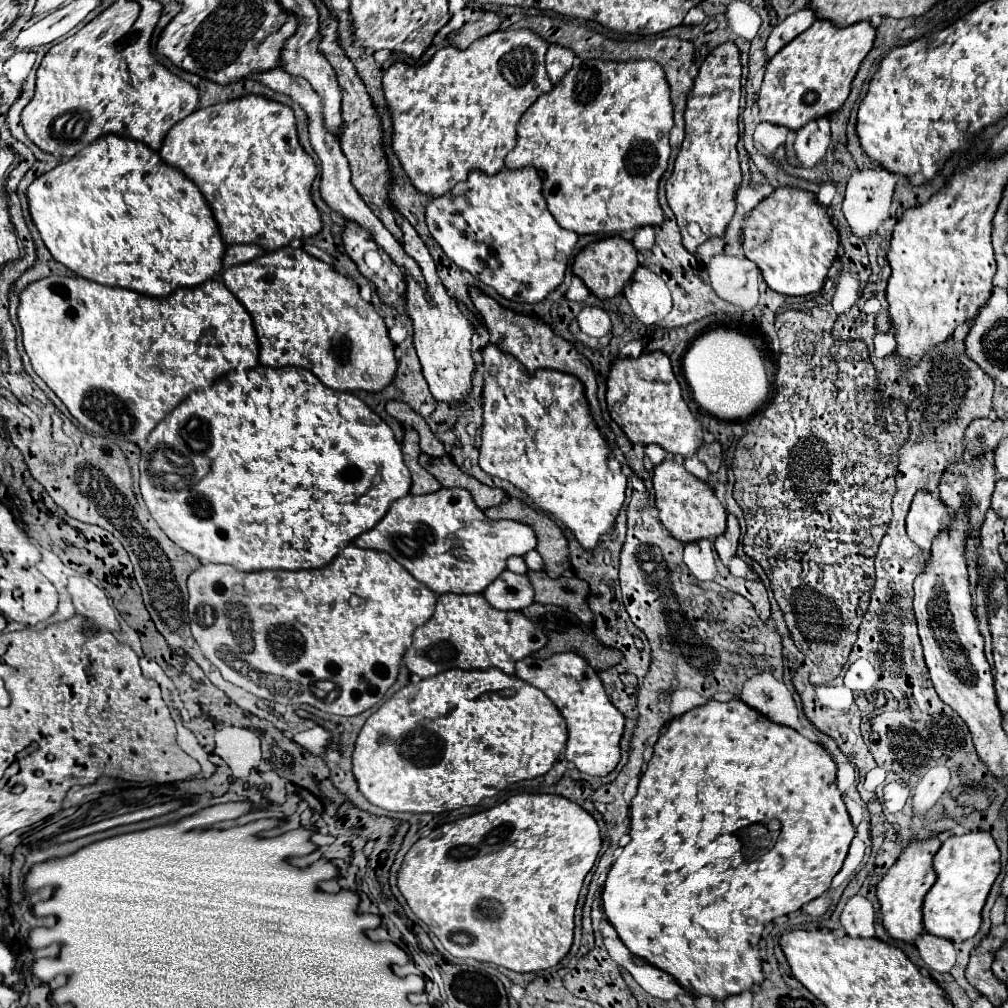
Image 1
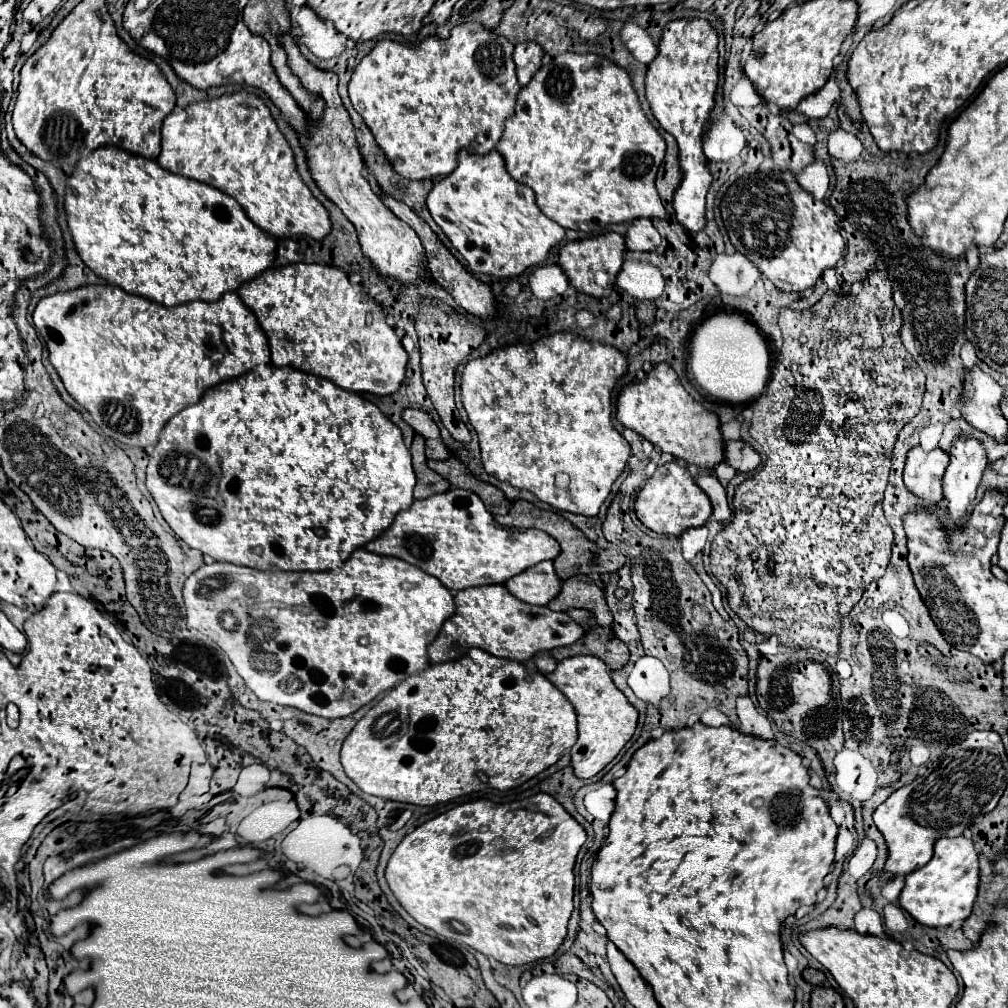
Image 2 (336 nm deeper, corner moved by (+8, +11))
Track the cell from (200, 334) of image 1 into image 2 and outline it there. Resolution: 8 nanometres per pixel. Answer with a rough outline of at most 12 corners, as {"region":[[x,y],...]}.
{"region":[[117,285],[33,325],[99,429],[153,451],[205,389],[269,363],[235,291]]}

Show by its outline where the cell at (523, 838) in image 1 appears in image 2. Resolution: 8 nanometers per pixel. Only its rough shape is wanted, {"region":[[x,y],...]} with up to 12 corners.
{"region":[[463,803],[385,869],[415,921],[505,965],[553,955],[585,829]]}

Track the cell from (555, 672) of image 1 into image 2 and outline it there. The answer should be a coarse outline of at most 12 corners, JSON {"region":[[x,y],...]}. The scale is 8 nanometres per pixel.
{"region":[[599,657],[547,679],[577,711],[575,775],[595,777],[633,737],[637,709]]}

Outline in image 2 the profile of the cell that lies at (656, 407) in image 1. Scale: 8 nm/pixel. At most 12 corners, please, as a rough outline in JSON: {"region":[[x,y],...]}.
{"region":[[669,363],[617,397],[617,421],[687,465],[723,461],[717,415]]}

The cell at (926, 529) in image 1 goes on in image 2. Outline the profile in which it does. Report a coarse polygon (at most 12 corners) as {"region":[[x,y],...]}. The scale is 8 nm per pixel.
{"region":[[939,447],[907,453],[903,481],[925,503],[943,499],[949,455]]}

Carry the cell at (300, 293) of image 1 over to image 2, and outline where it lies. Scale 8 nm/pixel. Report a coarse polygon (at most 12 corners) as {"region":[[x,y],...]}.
{"region":[[319,263],[237,295],[271,361],[391,395],[407,353],[381,307]]}

